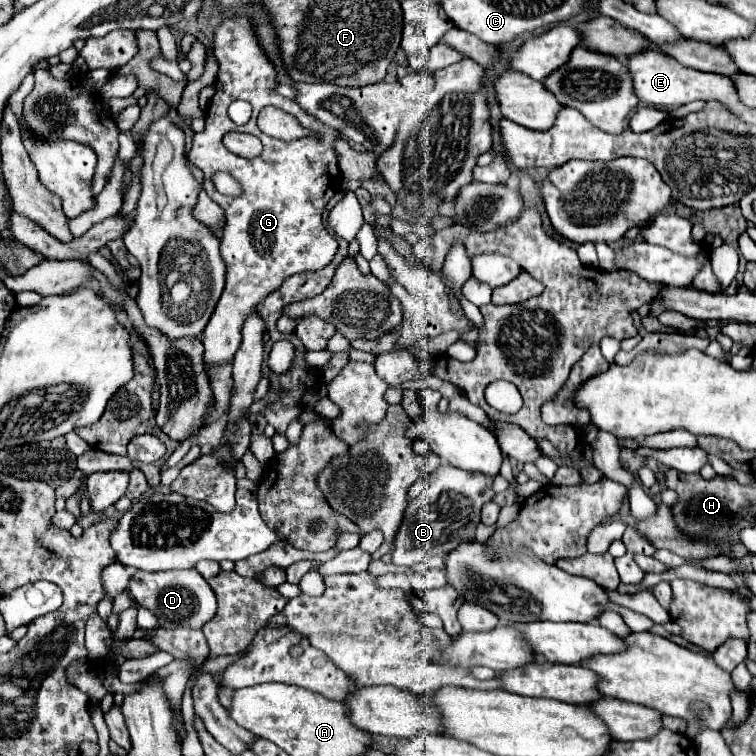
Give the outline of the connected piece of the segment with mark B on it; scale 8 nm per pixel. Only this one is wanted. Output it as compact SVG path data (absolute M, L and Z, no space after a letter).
M440 464L438 472L426 476L426 490L420 498L408 504L404 522L394 540L392 564L412 566L422 562L426 556L446 556L448 550L462 542L474 540L476 524L480 522L480 508L494 498L492 476L482 476L478 472L466 472L450 464Z

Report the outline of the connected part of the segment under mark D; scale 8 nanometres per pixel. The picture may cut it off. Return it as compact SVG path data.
M138 570L130 580L130 592L142 608L148 608L160 622L160 628L194 628L200 630L216 612L216 596L210 584L192 570L170 572L142 572Z

